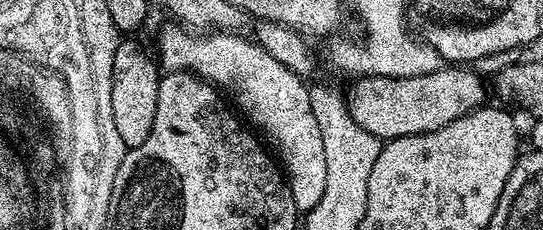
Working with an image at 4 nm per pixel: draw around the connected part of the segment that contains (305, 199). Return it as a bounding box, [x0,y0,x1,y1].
[156,22,327,214]

